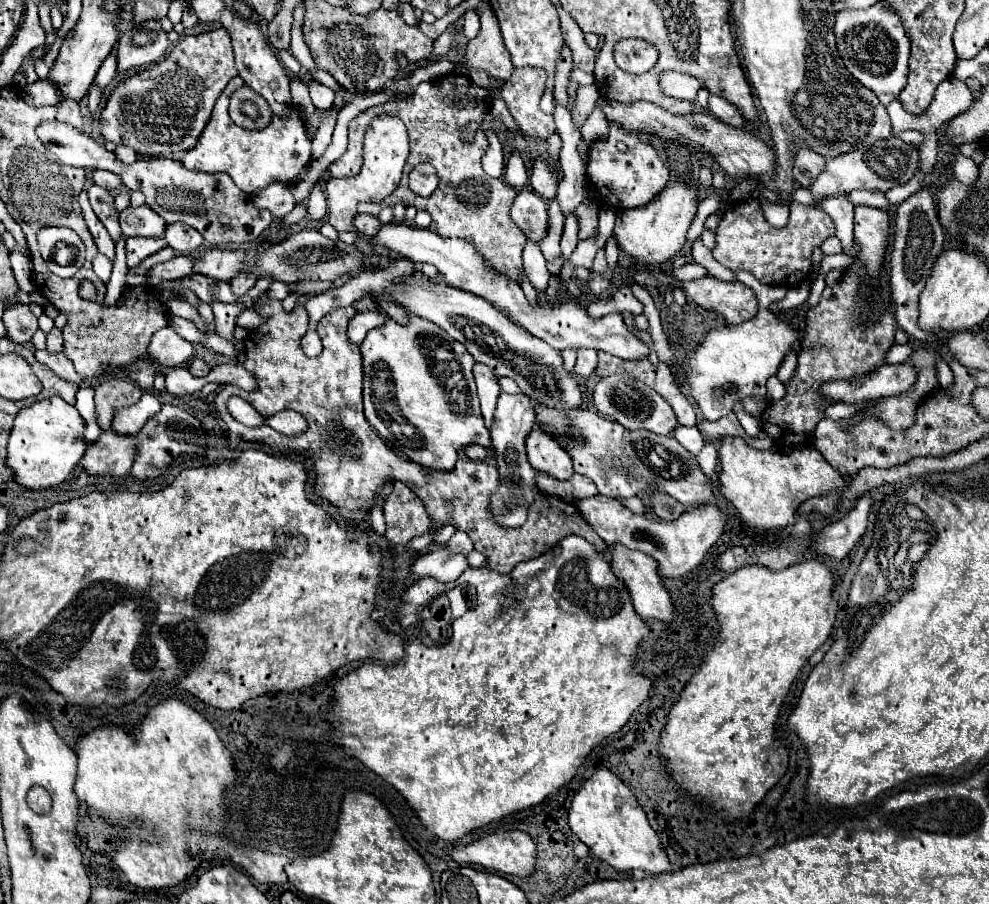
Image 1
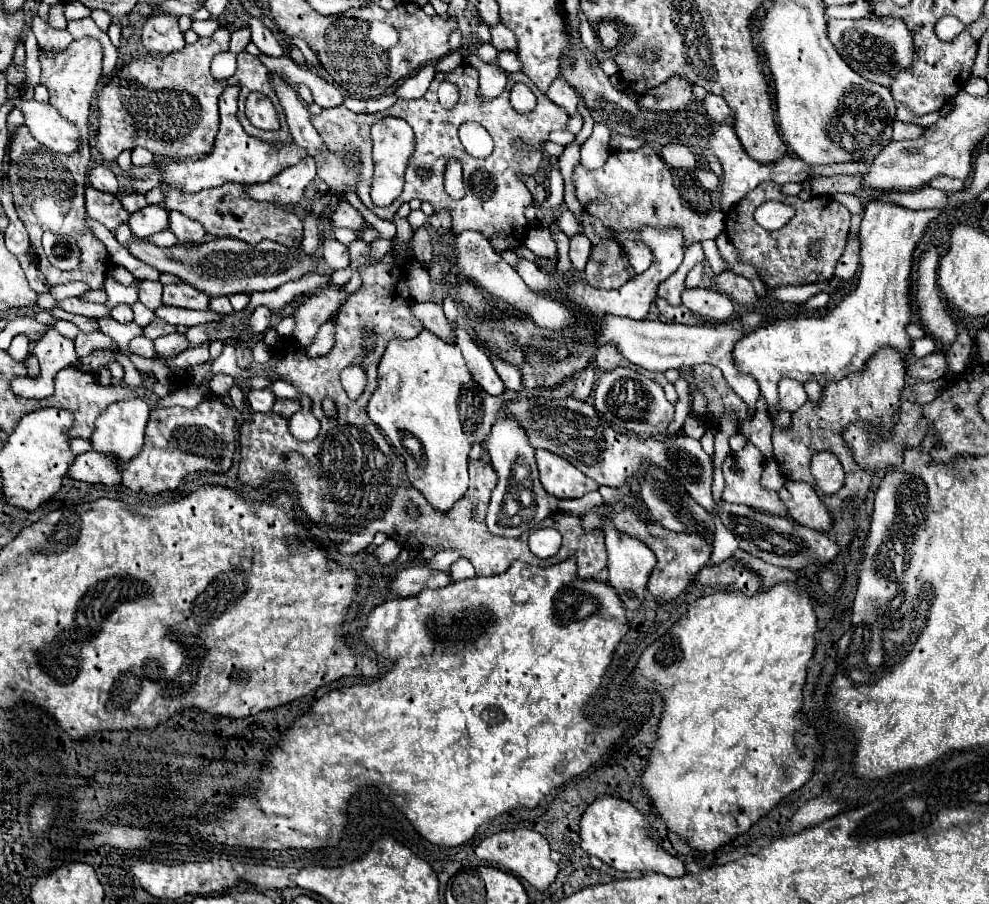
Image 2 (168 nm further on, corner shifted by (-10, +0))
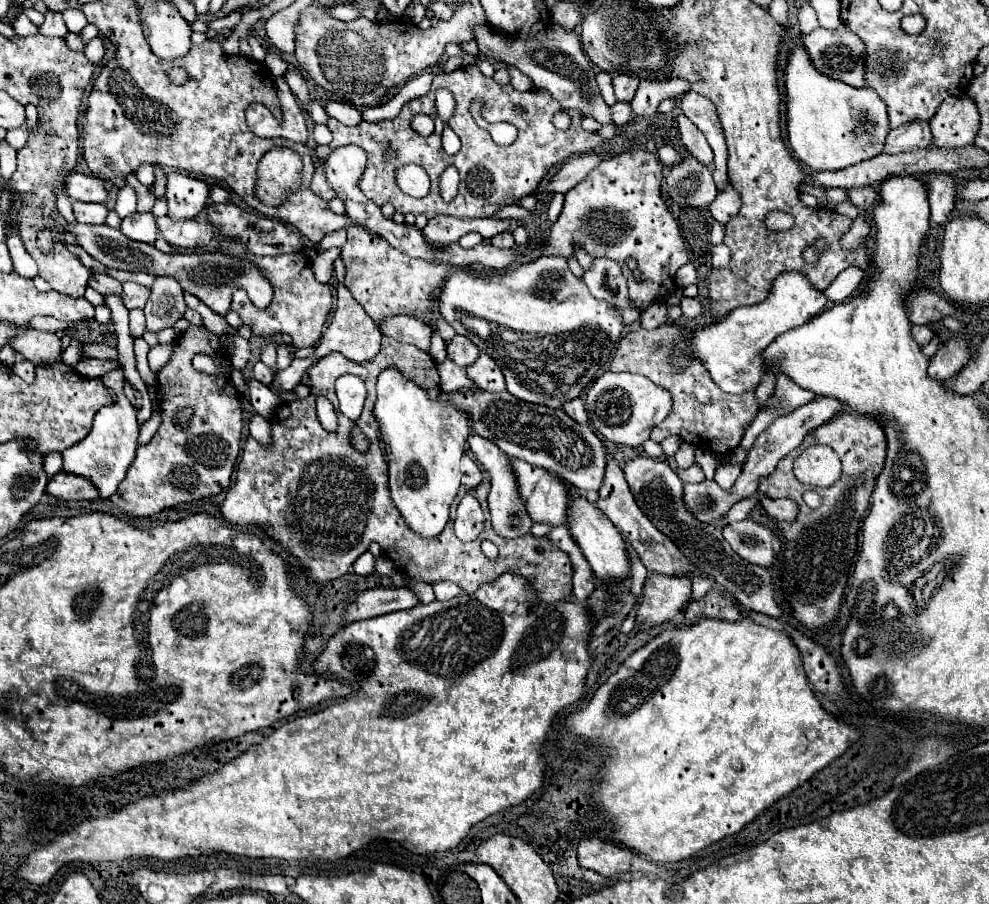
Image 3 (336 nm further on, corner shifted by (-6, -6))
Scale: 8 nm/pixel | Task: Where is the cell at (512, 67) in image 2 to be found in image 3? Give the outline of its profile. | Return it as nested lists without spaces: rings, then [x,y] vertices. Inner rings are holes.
[[[507,66],[507,68],[509,68],[509,74],[511,74],[511,86],[513,86],[513,88],[517,88],[519,92],[525,92],[525,90],[533,88],[533,80],[531,80],[529,76],[521,74],[521,72],[515,70],[513,66]]]

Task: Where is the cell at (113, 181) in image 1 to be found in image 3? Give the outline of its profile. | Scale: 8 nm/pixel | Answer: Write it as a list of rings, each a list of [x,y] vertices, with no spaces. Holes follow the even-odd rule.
[[[71,172],[65,178],[65,192],[71,200],[79,200],[79,202],[105,202],[107,198],[103,180],[79,172]]]

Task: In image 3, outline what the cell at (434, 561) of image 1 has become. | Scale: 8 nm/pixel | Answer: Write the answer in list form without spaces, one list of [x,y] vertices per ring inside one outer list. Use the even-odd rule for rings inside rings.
[[[373,588],[361,592],[345,610],[343,626],[365,620],[365,618],[375,618],[381,614],[397,612],[397,610],[409,610],[417,604],[417,596],[409,588]]]

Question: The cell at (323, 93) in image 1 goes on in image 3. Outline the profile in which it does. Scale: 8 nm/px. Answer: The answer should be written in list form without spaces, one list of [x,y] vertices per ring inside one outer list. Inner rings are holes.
[[[327,102],[325,110],[331,118],[335,118],[341,124],[347,124],[347,126],[363,122],[363,112],[359,108],[353,108],[353,106],[347,106],[347,104],[341,104],[341,102]]]

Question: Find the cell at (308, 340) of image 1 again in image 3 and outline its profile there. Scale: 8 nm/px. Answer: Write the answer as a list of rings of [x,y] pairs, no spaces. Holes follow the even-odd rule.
[[[229,240],[219,246],[219,252],[231,254],[237,258],[251,258],[251,262],[255,262],[259,272],[271,280],[275,294],[273,294],[273,302],[265,310],[255,308],[245,290],[235,290],[233,294],[231,310],[241,316],[243,324],[249,326],[253,334],[257,336],[289,334],[293,338],[295,348],[307,348],[307,346],[317,344],[317,340],[321,338],[321,330],[327,320],[327,314],[333,308],[333,296],[331,296],[331,288],[327,284],[317,282],[317,278],[313,276],[311,262],[303,254],[303,248],[293,254],[285,254],[285,256],[255,256],[245,246],[241,246],[237,240]]]

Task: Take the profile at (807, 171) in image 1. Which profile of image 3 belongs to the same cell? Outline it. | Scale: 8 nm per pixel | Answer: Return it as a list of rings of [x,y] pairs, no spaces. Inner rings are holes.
[[[863,186],[863,188],[853,188],[849,190],[849,200],[859,208],[859,210],[867,210],[871,208],[879,198],[879,192],[873,186]]]

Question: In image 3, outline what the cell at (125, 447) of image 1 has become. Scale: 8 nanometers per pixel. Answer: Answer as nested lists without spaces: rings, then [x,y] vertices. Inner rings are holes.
[[[59,472],[57,476],[53,476],[49,480],[45,492],[59,500],[95,500],[95,498],[99,498],[97,488],[93,488],[93,484],[89,480],[85,480],[81,476],[65,474],[65,472]]]

